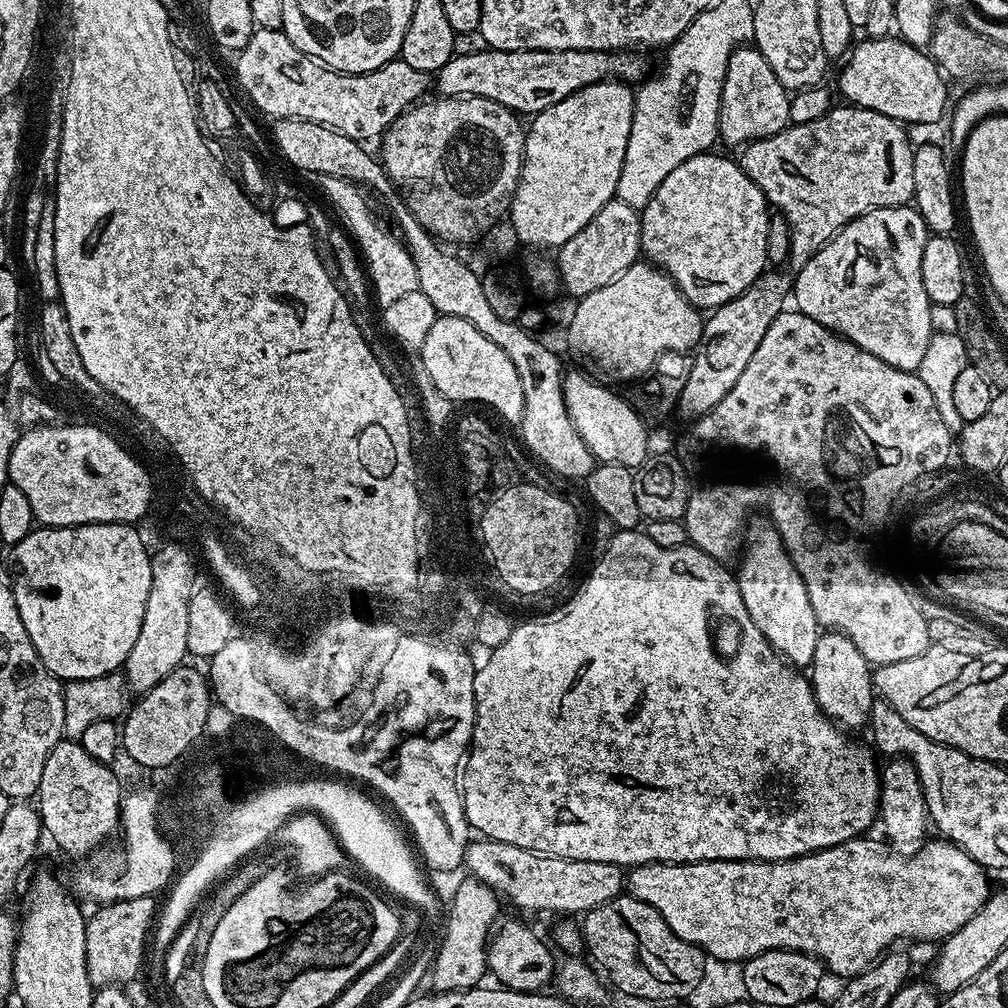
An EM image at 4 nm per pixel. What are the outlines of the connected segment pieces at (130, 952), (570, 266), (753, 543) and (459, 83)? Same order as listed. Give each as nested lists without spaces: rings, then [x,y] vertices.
[[[143,896],[142,898],[130,898],[129,900],[115,900],[112,904],[106,904],[97,907],[97,912],[87,917],[86,920],[86,970],[88,977],[92,983],[93,989],[99,990],[102,988],[110,988],[113,986],[127,985],[127,980],[132,980],[140,972],[140,967],[145,967],[146,964],[146,945],[150,940],[150,929],[153,927],[154,921],[158,916],[158,900],[156,896]]]
[[[612,199],[570,238],[555,253],[556,271],[560,273],[563,291],[569,297],[579,298],[586,294],[594,294],[594,290],[602,290],[602,286],[610,286],[614,278],[626,274],[632,264],[641,259],[640,239],[642,226],[640,212],[634,206],[626,206],[626,202]]]
[[[753,519],[747,525],[742,541],[740,569],[735,569],[736,585],[740,588],[742,602],[754,618],[754,626],[762,630],[766,642],[793,668],[804,670],[814,658],[814,646],[821,634],[814,610],[810,607],[810,594],[806,594],[806,582],[798,574],[790,554],[780,541],[775,524],[767,519]]]
[[[487,48],[482,54],[462,54],[452,56],[446,66],[442,66],[434,76],[434,88],[441,97],[477,96],[490,98],[490,102],[498,102],[517,114],[535,114],[554,106],[554,102],[562,102],[562,98],[570,98],[578,90],[591,84],[597,84],[609,78],[621,82],[640,82],[645,79],[644,60],[636,50],[622,52],[603,52],[602,50],[498,50]]]

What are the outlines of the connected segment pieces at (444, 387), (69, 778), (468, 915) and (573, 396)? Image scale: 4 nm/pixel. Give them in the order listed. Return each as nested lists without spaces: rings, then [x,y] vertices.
[[[437,315],[434,326],[430,326],[430,334],[426,334],[426,342],[418,353],[419,363],[424,364],[438,390],[453,402],[460,400],[477,400],[480,404],[489,404],[504,420],[509,420],[512,426],[519,425],[524,418],[524,399],[522,398],[522,381],[518,378],[518,370],[514,370],[514,362],[486,338],[470,322],[453,316]]]
[[[67,738],[59,740],[50,750],[46,758],[46,766],[42,766],[42,782],[38,793],[38,811],[40,822],[45,833],[52,835],[52,840],[64,852],[72,856],[84,856],[92,852],[112,831],[120,828],[120,805],[122,791],[120,780],[112,773],[109,765],[98,762],[98,758],[90,758],[79,742]]]
[[[465,879],[452,896],[452,905],[448,908],[448,925],[444,928],[444,941],[438,944],[435,961],[430,968],[430,981],[432,980],[436,992],[458,992],[462,988],[475,988],[488,972],[488,941],[501,915],[502,900],[482,881]]]
[[[569,371],[564,377],[564,401],[574,430],[582,434],[582,442],[586,442],[599,463],[621,464],[634,470],[650,455],[649,425],[645,424],[625,397],[623,400],[618,393],[611,392],[607,383],[580,372]]]

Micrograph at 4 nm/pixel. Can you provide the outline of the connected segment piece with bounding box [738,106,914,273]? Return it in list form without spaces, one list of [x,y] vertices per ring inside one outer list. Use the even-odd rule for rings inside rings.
[[[833,106],[826,114],[822,114],[822,118],[814,118],[814,122],[789,123],[788,127],[783,128],[778,134],[767,136],[764,140],[751,140],[750,143],[739,149],[738,163],[740,169],[760,187],[769,205],[779,215],[784,216],[790,226],[790,254],[786,264],[787,267],[792,267],[793,273],[800,272],[802,266],[806,266],[806,262],[810,262],[810,258],[814,258],[814,254],[818,254],[818,250],[822,250],[822,246],[827,244],[829,240],[833,240],[852,220],[858,219],[859,216],[867,212],[878,212],[886,208],[899,208],[907,205],[914,194],[914,158],[912,157],[914,144],[913,141],[908,141],[908,136],[904,133],[907,132],[905,125],[901,124],[899,120],[891,120],[886,118],[886,114],[878,114],[869,108],[843,107]]]

